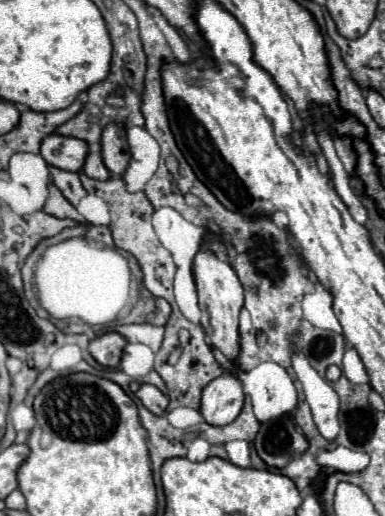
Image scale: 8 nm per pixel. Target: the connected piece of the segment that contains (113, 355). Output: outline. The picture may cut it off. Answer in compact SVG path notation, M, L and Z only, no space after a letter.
M109 331L109 333L103 333L103 335L95 337L89 343L89 351L101 365L117 367L125 345L127 345L127 341L125 341L125 337L121 333Z

